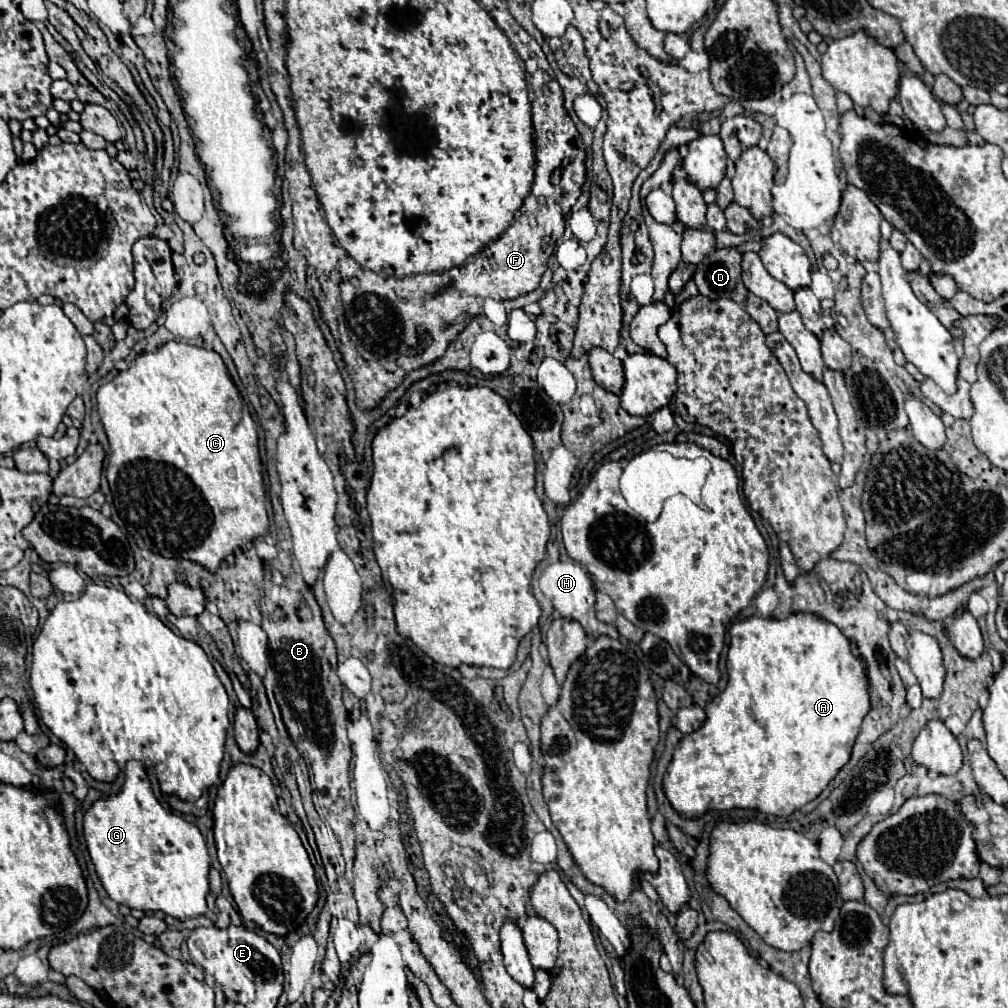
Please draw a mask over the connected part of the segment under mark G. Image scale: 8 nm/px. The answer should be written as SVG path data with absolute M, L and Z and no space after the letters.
M131 760L125 766L125 784L119 794L109 798L99 798L83 814L83 838L89 850L89 858L95 866L95 872L109 894L117 904L125 904L135 910L163 912L177 920L189 920L203 916L207 912L205 896L209 892L209 868L211 860L207 854L205 838L199 828L181 816L165 810L151 790L145 766L139 760Z

